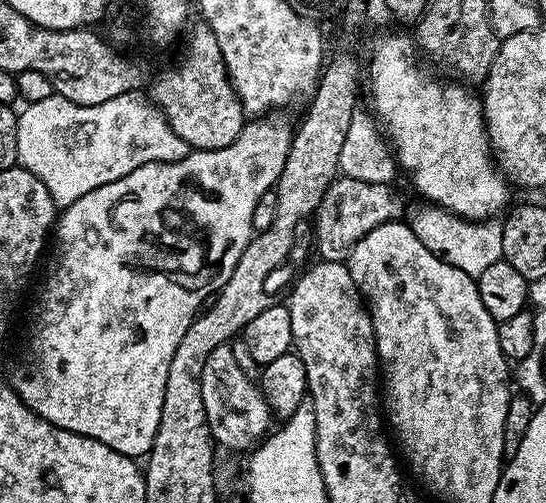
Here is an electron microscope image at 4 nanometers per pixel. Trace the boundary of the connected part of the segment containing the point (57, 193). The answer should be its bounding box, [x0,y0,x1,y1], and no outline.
[18,92,192,207]

